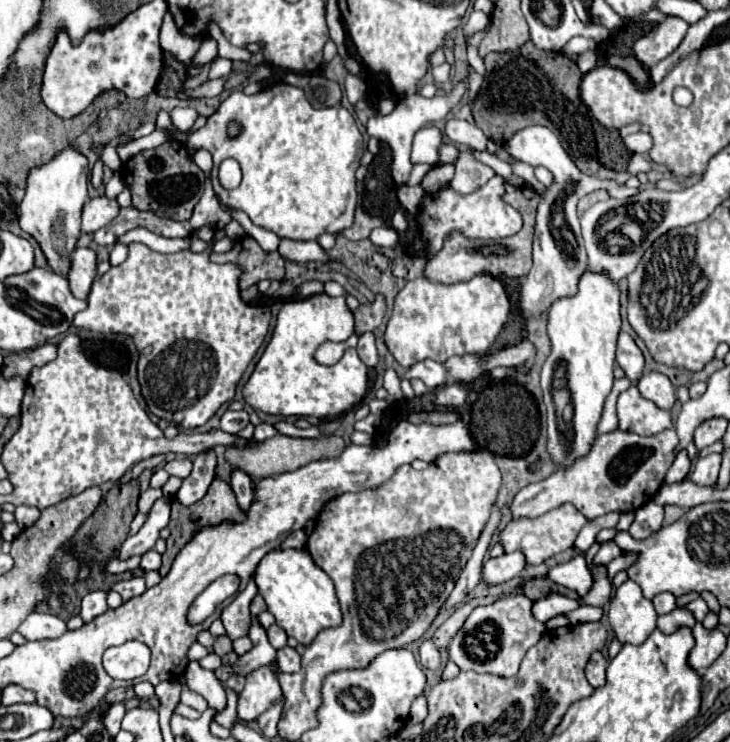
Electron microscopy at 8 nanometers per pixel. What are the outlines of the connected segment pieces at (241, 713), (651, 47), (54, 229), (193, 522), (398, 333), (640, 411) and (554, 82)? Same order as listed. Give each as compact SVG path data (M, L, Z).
M261 667L255 673L247 675L245 689L239 693L237 700L237 716L243 723L250 723L256 719L275 701L283 697L281 685L271 669Z
M667 17L649 35L637 39L637 43L633 47L635 57L645 67L653 67L655 63L665 59L667 55L671 55L679 47L679 43L683 41L687 29L689 29L687 21L677 19L677 17Z
M67 147L47 165L31 169L27 179L27 191L19 205L19 227L39 243L49 267L61 277L69 275L71 255L81 235L81 207L89 201L87 181L87 157Z
M215 477L213 483L209 485L209 491L205 493L205 497L189 507L181 505L179 499L173 499L171 501L171 521L169 521L169 529L171 529L171 537L167 539L167 551L163 553L163 565L159 569L161 575L167 575L167 569L171 567L171 561L175 559L175 553L179 553L179 549L189 541L193 529L197 529L199 525L211 525L215 521L225 521L225 519L231 519L231 521L243 521L243 517L247 517L241 507L237 505L237 499L235 499L235 493L233 489L229 487L229 483L225 483L223 479Z
M481 273L481 275L475 275L475 277L455 283L455 285L439 285L439 283L427 281L425 277L417 277L413 281L409 281L395 297L393 313L391 313L387 329L385 329L385 345L391 351L391 355L397 359L397 363L403 367L411 367L413 363L423 361L427 357L441 363L453 355L485 353L493 347L497 335L501 333L503 325L507 323L509 311L511 311L511 305L509 305L507 293L505 293L501 281L495 279L493 275Z
M631 385L617 399L619 429L637 435L655 435L671 429L671 413L641 397L637 385Z
M527 41L511 53L489 53L485 59L485 83L477 99L471 103L473 119L479 129L499 145L507 143L515 131L529 125L549 127L567 149L569 157L587 175L597 175L599 159L593 137L589 109L579 97L583 73L559 51L541 51Z

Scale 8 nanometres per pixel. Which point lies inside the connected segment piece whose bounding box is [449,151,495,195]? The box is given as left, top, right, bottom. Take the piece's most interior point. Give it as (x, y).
(469, 174)

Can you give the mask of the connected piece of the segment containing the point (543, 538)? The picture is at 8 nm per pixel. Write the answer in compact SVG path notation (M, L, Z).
M561 505L559 509L553 509L553 511L547 511L545 515L541 517L535 517L535 519L529 519L529 517L521 517L521 519L515 519L511 521L499 541L503 543L505 547L505 553L511 553L511 551L523 551L525 557L527 557L527 563L531 565L539 565L543 563L545 559L565 551L565 549L571 549L573 547L573 541L579 533L579 529L587 523L587 517L583 517L583 513L579 513L573 505Z

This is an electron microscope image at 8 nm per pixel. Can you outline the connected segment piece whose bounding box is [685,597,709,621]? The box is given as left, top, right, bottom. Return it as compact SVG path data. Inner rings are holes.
M699 597L699 599L695 599L695 601L691 601L689 605L685 605L689 611L693 611L693 615L695 615L695 619L697 621L703 621L705 619L705 615L709 613L709 607L707 607L707 603Z

